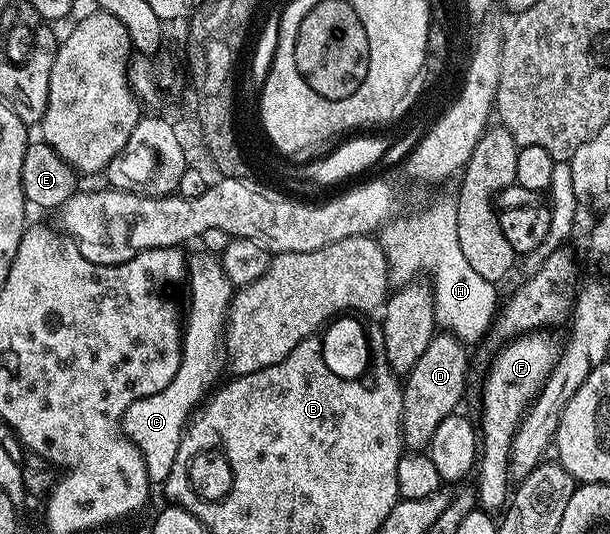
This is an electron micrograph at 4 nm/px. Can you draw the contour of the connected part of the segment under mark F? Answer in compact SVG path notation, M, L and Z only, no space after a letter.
M549 329L532 330L511 338L490 362L490 371L482 382L482 426L480 422L480 449L476 463L478 490L476 502L487 514L505 511L511 497L512 486L507 470L510 463L512 440L526 410L542 392L542 385L554 370L560 357L560 338Z

